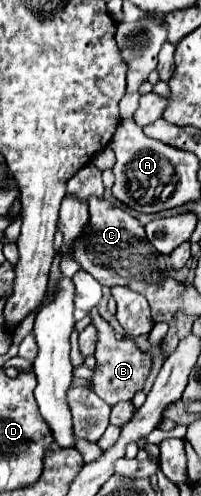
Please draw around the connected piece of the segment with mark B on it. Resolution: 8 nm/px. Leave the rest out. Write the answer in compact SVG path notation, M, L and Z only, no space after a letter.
M93 309L91 315L93 315L93 323L95 323L97 331L99 331L97 351L95 351L97 365L93 369L93 377L89 379L91 391L95 395L99 395L109 405L117 405L119 401L131 401L133 395L137 391L141 391L143 385L145 385L145 379L147 379L147 375L151 371L151 365L153 365L153 355L141 351L135 345L133 339L117 341L115 335L113 335L113 327L97 313L97 309Z

